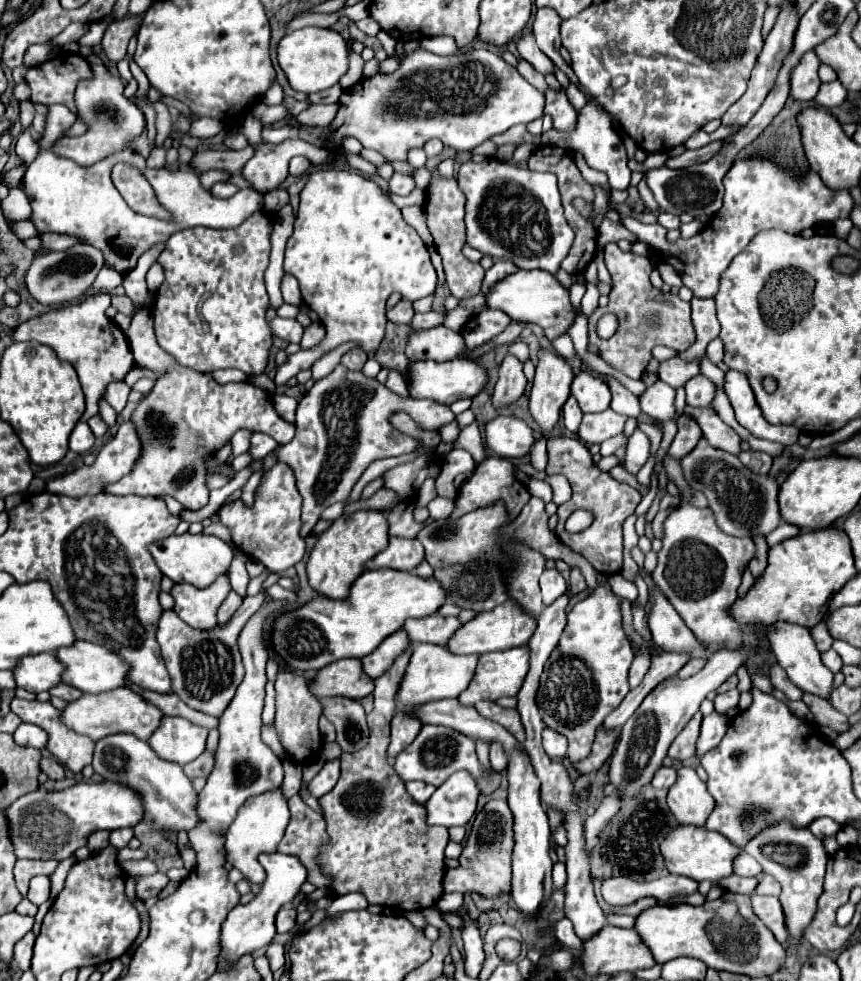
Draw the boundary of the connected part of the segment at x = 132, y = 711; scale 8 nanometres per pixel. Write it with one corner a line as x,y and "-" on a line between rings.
116,688
102,694
84,694
82,698
68,704
68,708
62,712
62,722
80,734
90,736
94,742
98,738
104,738
108,734
116,732
132,732
142,740
148,740
150,734
160,726
162,712
148,700
144,700
140,694
136,694
130,688

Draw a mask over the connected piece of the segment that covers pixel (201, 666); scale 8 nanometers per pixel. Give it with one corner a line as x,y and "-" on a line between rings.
260,590
256,596
246,596
234,618
226,624
218,624
212,630
194,630
182,622
174,610
164,610
158,628
156,640
162,648
162,658
172,678
174,694
180,696
190,708
206,714
222,714
226,704
234,698
238,684
244,678
244,666
238,652
238,634
248,622
248,618
264,604
266,590

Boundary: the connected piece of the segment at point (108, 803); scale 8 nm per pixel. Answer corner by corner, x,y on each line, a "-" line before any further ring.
102,780
102,782
78,782
66,790
60,792
48,792
44,786
40,786
36,792
20,796
14,804
6,808
10,826
12,826
12,842
14,852
18,858
40,858
50,860
58,858
64,860
74,854
76,848
86,844
86,838
96,830
118,830
118,828
132,828
138,822
144,820
144,808
142,808
142,796
138,792
132,792
128,786

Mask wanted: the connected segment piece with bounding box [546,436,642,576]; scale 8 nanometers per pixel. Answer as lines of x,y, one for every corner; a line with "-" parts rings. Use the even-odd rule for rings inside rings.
548,438
548,466
546,466
548,474
564,474
574,490
572,498
558,506
558,526
556,526
556,534
560,538
560,542
568,548
572,548
574,552
582,554
598,572
602,574
618,574
622,570
622,552
624,552
624,538
622,538
622,524
624,520
634,514
636,506
640,504
640,492
624,482
614,480
610,474
600,472
594,462
592,462
592,454
588,450
588,446
584,446
580,440
576,438
-
574,510
590,510
594,514
594,522
590,528
570,534
564,528
566,518
574,512

